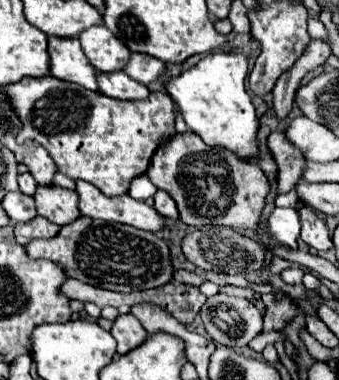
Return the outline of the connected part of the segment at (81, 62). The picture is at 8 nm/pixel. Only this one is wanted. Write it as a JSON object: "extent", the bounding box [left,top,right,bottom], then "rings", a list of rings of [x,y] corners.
{"extent":[48,39,98,91],"rings":[[[50,39],[48,53],[52,77],[78,83],[90,91],[98,91],[96,69],[86,59],[78,39]]]}

